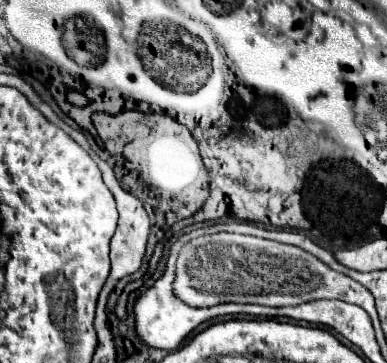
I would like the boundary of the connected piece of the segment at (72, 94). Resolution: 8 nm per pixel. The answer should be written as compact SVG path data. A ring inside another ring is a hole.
M70 89L70 91L66 93L66 101L72 103L72 105L76 105L76 107L86 107L86 105L90 105L90 99L88 99L84 93L74 91L74 89Z

